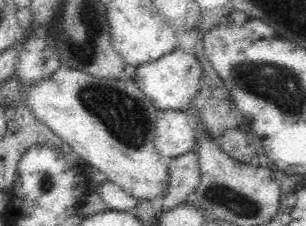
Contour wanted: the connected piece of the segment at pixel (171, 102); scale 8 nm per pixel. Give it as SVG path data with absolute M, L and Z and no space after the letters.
M174 49L156 61L136 66L132 79L157 109L185 111L194 95L201 91L198 82L202 73L203 69L193 52Z

